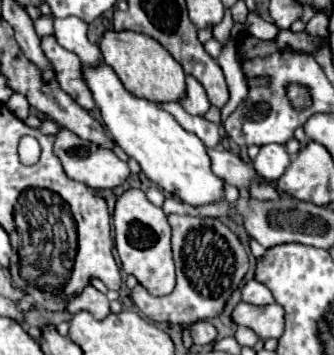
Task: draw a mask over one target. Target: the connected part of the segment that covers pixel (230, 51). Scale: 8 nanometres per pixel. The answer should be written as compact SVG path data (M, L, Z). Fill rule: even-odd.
M232 37L222 45L222 53L218 57L218 63L224 71L224 77L226 77L226 83L230 89L230 99L222 107L222 121L224 121L236 109L236 105L242 99L246 99L246 95L248 95L248 85L244 81L244 73L242 73L242 67L238 63L238 57L236 57L236 43Z

